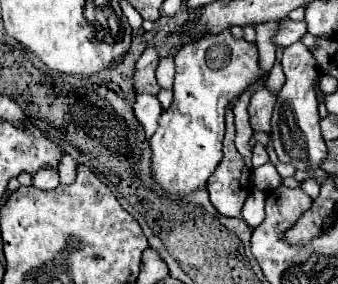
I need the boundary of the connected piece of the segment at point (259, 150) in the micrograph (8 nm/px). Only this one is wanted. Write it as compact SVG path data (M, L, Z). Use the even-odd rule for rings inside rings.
M257 142L257 144L253 146L253 150L251 150L251 162L253 162L253 166L261 166L261 164L265 164L267 160L269 160L269 156L267 156L265 146L263 146L261 142Z

